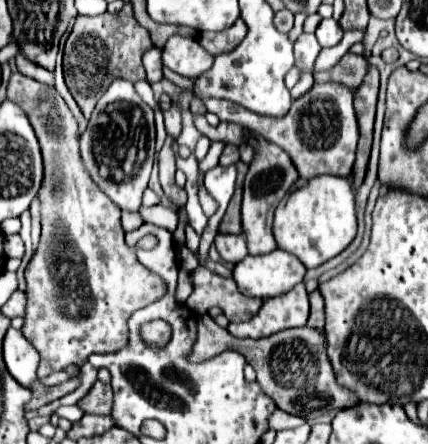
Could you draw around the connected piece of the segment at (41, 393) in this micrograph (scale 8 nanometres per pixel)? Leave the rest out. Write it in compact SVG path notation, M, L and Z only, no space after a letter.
M78 376L66 380L66 382L58 384L58 386L50 386L50 388L42 386L38 382L38 384L34 384L34 388L30 388L32 390L32 400L26 404L26 410L38 410L44 404L50 404L50 402L54 402L54 400L58 400L58 398L74 392L78 386L80 386L80 378Z

